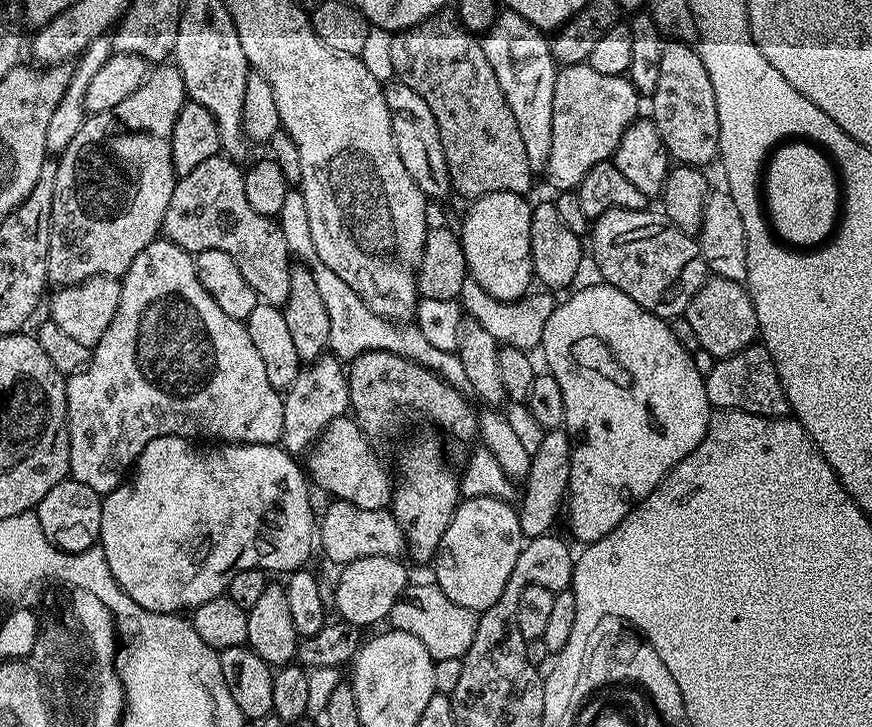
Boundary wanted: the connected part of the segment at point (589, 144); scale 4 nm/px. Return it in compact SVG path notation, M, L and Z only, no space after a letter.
M587 62L563 65L557 74L557 82L554 83L553 142L550 145L546 171L549 186L556 188L557 193L576 190L594 166L611 161L616 155L622 134L626 134L628 127L641 115L640 103L642 97L627 75L598 74Z

